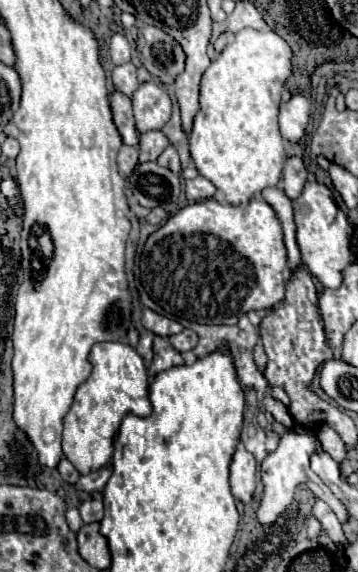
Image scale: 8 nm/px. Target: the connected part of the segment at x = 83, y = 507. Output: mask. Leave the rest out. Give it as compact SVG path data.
M86 500L80 504L80 516L84 522L100 522L104 514L104 504L102 500Z

